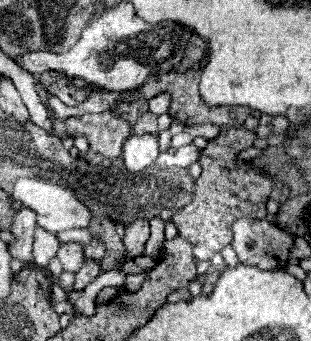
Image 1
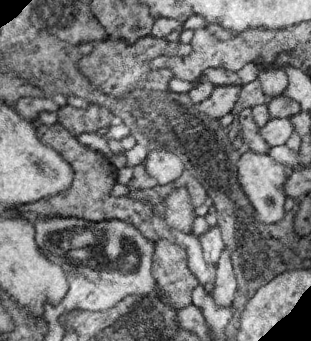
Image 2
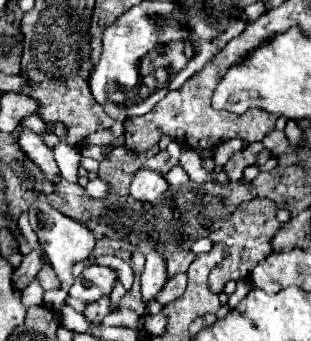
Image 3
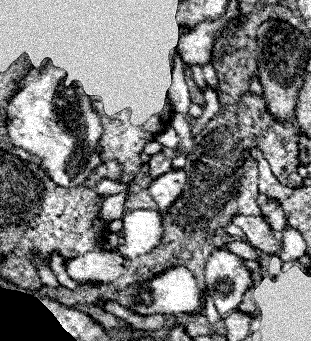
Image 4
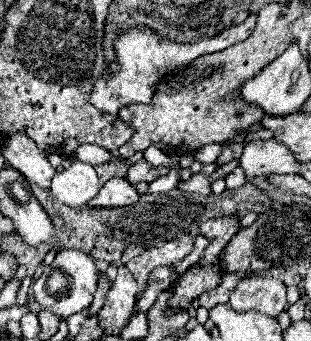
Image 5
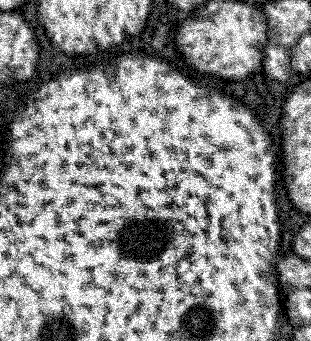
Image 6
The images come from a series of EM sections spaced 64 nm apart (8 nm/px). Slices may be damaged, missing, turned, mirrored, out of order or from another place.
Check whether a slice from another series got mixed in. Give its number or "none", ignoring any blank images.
6

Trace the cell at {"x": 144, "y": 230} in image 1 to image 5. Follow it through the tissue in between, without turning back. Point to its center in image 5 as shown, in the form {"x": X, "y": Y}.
{"x": 122, "y": 300}

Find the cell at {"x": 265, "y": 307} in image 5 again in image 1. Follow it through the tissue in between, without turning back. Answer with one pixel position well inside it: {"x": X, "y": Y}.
{"x": 258, "y": 245}

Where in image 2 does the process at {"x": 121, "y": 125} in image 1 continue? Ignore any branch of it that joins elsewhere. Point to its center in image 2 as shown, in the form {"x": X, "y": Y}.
{"x": 180, "y": 212}

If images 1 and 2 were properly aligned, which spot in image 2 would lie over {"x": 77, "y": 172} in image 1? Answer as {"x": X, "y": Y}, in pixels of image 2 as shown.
{"x": 218, "y": 193}

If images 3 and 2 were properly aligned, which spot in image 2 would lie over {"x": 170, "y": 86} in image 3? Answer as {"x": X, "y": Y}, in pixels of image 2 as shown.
{"x": 88, "y": 223}

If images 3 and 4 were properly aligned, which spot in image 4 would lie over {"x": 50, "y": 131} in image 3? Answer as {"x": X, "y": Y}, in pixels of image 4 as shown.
{"x": 70, "y": 241}

